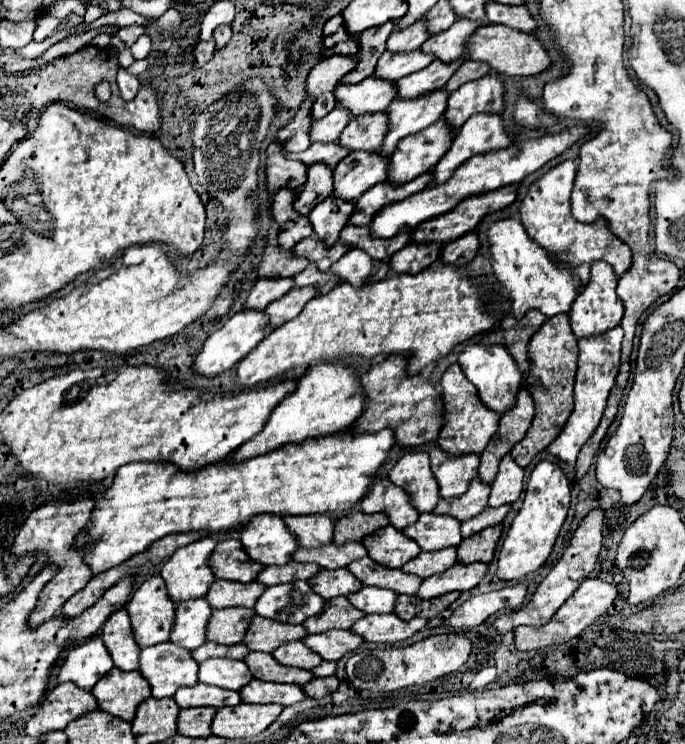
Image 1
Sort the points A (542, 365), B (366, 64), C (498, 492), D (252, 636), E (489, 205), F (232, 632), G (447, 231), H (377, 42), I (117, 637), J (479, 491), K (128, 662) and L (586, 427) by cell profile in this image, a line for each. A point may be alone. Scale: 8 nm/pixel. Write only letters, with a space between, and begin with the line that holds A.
A
B H
C
D
E G
F
I K
J
L

